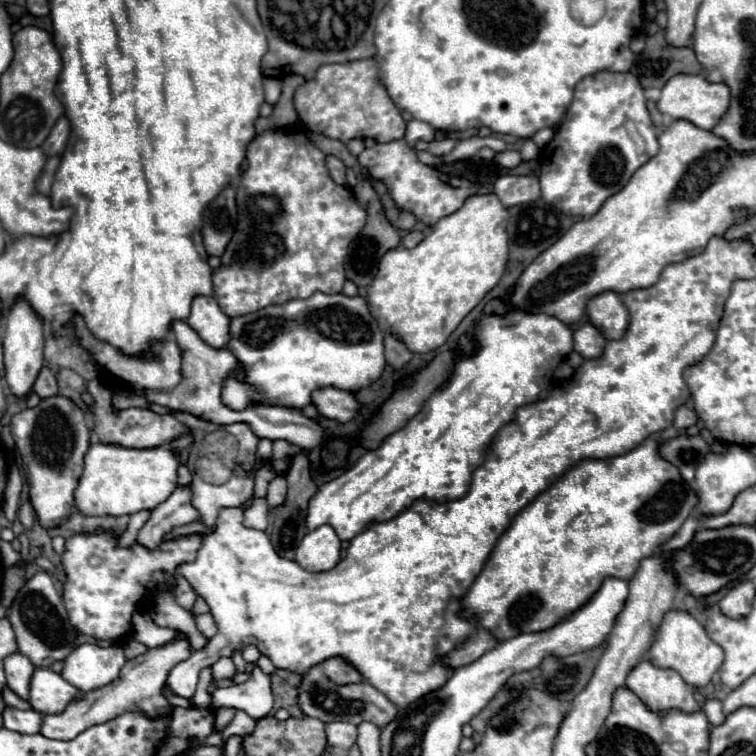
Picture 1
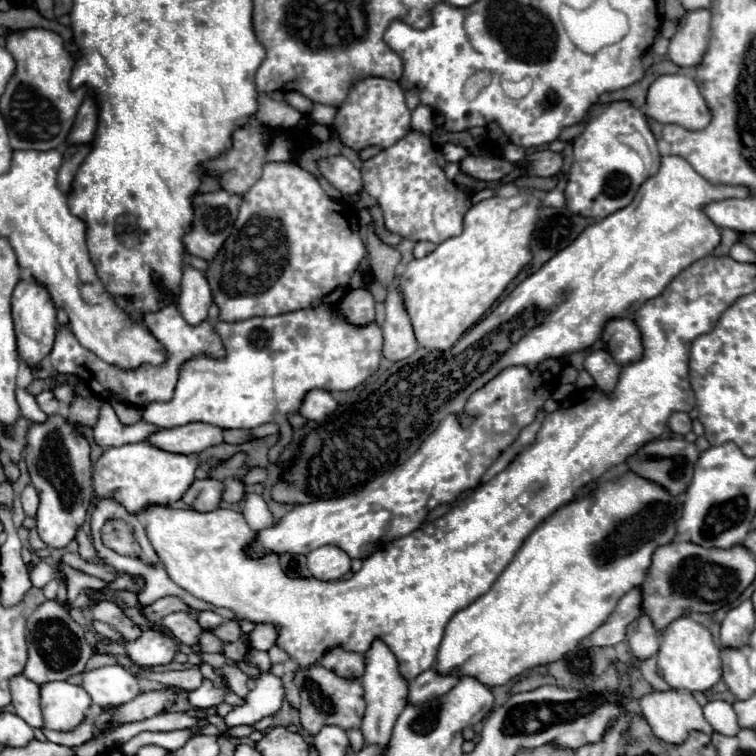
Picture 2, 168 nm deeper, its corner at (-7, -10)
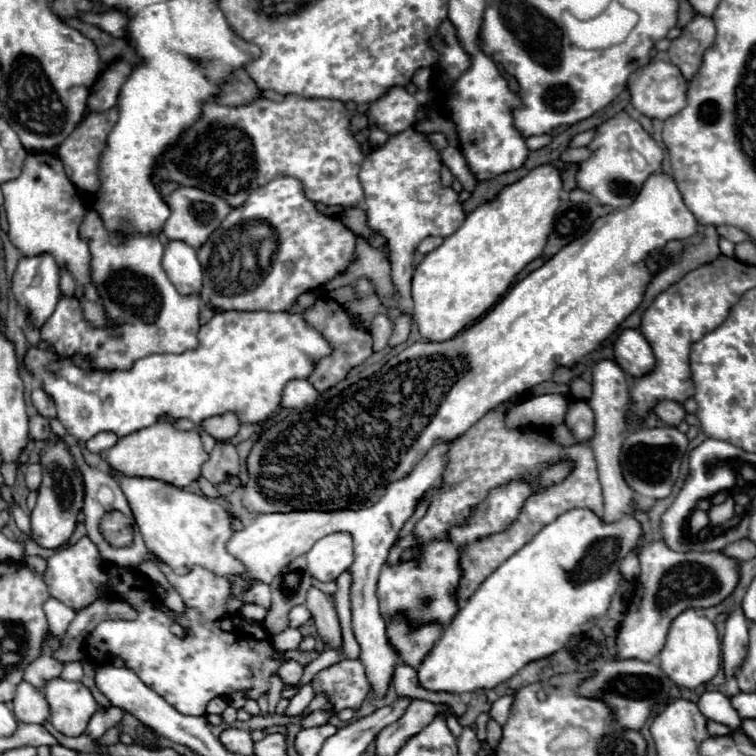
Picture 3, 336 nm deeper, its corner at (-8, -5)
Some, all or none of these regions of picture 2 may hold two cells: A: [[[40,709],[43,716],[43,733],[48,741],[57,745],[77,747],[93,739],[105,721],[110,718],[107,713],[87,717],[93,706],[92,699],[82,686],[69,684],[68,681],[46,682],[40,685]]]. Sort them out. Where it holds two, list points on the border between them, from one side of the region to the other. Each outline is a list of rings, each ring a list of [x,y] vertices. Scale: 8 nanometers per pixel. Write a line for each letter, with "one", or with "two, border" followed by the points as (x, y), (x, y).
A: two, border (86, 716), (74, 729), (56, 730), (47, 727), (43, 728)

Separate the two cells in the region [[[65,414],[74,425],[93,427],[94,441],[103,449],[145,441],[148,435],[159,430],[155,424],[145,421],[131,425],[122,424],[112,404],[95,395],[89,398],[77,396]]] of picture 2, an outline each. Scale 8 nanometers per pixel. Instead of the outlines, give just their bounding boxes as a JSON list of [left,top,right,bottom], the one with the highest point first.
[[65,395,102,426],[93,400,159,449]]

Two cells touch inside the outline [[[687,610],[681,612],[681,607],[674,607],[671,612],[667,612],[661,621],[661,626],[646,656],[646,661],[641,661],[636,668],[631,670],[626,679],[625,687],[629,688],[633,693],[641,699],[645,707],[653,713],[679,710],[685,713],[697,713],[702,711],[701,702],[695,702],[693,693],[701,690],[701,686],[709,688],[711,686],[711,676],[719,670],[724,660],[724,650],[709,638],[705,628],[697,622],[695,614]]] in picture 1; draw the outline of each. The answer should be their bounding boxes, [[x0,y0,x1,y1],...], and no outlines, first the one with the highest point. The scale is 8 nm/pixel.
[[646,607,724,691],[626,661,702,713]]

